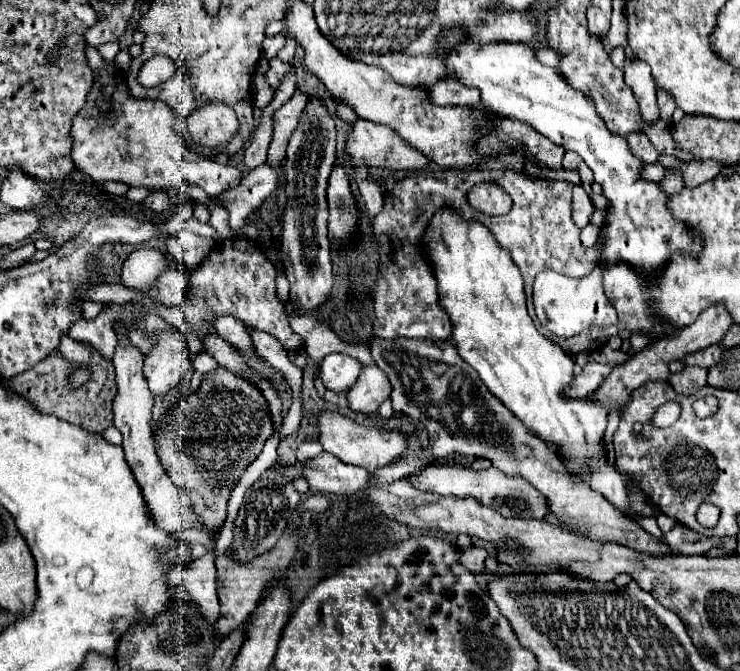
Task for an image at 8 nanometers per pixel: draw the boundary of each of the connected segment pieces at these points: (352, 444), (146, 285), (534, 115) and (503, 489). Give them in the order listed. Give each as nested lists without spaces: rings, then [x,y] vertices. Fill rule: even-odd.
[[[328,410],[322,412],[318,416],[318,428],[320,428],[320,436],[318,438],[320,438],[320,444],[324,446],[324,450],[328,450],[330,454],[338,456],[346,464],[354,464],[354,466],[366,468],[368,472],[396,462],[408,450],[406,436],[402,432],[378,430],[376,426],[362,426],[362,424],[352,422],[350,418],[342,416],[338,412],[328,412]]]
[[[138,248],[124,260],[122,286],[134,292],[148,292],[164,270],[170,268],[170,260],[156,248]]]
[[[464,40],[444,58],[444,64],[452,72],[452,78],[462,86],[480,90],[486,110],[522,120],[534,126],[550,142],[582,156],[594,172],[594,180],[602,184],[604,196],[610,200],[608,222],[604,226],[604,260],[628,260],[642,272],[654,272],[668,262],[672,252],[686,252],[692,256],[700,252],[700,238],[666,210],[668,196],[658,184],[640,178],[642,162],[630,152],[626,138],[610,134],[600,116],[596,116],[592,100],[582,92],[568,88],[568,82],[562,80],[556,68],[542,66],[534,58],[534,48],[516,42],[476,44]]]
[[[428,464],[426,468],[404,476],[406,482],[410,482],[416,490],[432,492],[438,496],[456,496],[456,498],[476,498],[480,504],[486,504],[488,508],[496,508],[504,518],[544,518],[548,514],[548,506],[544,496],[536,492],[528,482],[520,478],[504,476],[496,468],[488,470],[460,470],[458,466],[446,466],[446,464]]]

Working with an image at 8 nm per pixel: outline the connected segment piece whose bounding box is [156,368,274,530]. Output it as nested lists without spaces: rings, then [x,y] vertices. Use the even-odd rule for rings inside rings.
[[[218,368],[208,374],[204,374],[202,384],[196,394],[190,394],[184,404],[176,408],[176,412],[166,418],[160,428],[158,428],[158,438],[156,438],[156,450],[160,456],[160,462],[164,464],[168,476],[176,486],[192,500],[198,516],[204,520],[204,524],[212,530],[220,530],[220,526],[226,520],[226,502],[230,498],[232,488],[244,474],[250,462],[258,458],[262,452],[262,446],[266,440],[274,434],[274,424],[270,418],[270,408],[268,400],[264,400],[262,392],[250,384],[248,380]]]

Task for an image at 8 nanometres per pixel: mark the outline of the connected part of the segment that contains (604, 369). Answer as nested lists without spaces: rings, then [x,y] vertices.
[[[590,360],[584,366],[582,374],[578,374],[574,378],[574,382],[572,382],[572,386],[568,388],[566,394],[572,396],[572,398],[576,398],[576,396],[586,396],[586,394],[596,392],[602,386],[602,382],[610,376],[610,372],[614,368],[616,368],[616,364],[600,364],[600,362]]]

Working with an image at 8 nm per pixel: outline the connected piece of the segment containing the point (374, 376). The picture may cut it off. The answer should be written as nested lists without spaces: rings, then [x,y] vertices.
[[[366,366],[360,374],[360,380],[356,380],[354,388],[348,392],[348,404],[350,410],[372,414],[378,410],[378,406],[390,398],[392,386],[388,382],[388,376],[378,366]]]

